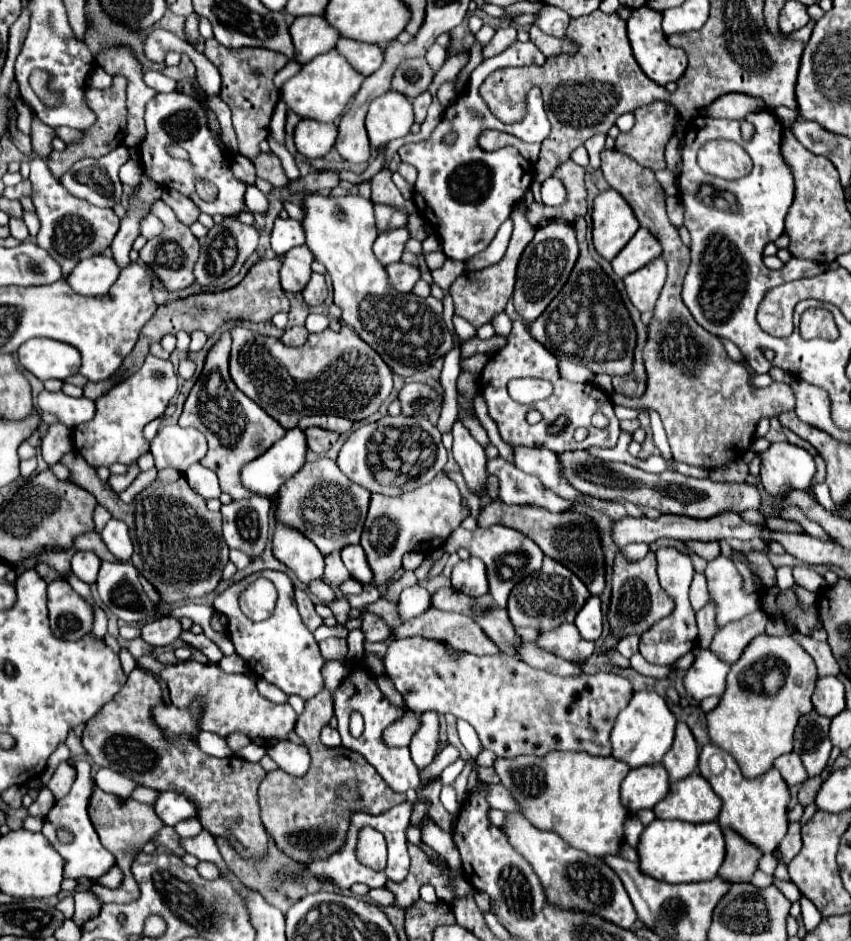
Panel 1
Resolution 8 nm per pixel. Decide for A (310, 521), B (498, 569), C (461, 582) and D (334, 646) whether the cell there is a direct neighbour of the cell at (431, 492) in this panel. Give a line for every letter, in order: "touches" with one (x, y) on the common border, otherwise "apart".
A: touches (365, 518)
B: touches (449, 535)
C: apart
D: apart

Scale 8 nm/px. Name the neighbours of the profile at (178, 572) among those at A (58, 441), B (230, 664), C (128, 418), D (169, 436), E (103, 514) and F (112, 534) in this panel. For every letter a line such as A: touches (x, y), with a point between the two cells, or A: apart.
A: touches (64, 455)
B: apart
C: touches (85, 458)
D: touches (171, 468)
E: touches (106, 508)
F: touches (128, 533)

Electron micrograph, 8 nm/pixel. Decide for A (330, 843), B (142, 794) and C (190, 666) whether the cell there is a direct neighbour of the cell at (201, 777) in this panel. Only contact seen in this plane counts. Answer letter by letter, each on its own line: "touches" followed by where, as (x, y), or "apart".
A: touches (260, 806)
B: touches (150, 787)
C: touches (148, 671)

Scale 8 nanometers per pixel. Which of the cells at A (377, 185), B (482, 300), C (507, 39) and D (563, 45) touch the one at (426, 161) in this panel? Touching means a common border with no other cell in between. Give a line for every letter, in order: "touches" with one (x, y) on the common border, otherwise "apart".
A: touches (415, 205)
B: touches (513, 209)
C: touches (501, 51)
D: touches (538, 47)

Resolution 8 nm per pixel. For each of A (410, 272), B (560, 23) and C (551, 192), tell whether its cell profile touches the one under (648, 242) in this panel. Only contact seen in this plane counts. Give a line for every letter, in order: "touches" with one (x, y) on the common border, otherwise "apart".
A: apart
B: apart
C: apart

